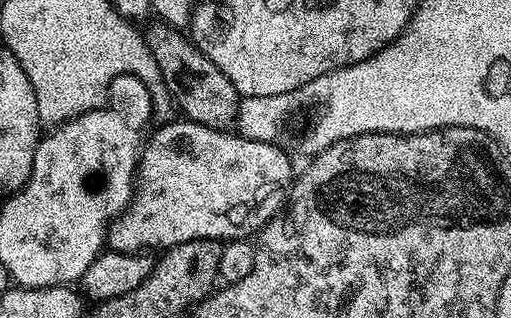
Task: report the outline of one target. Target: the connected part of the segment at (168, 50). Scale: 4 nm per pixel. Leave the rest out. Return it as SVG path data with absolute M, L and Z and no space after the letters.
M157 20L150 24L144 30L144 37L156 60L156 68L160 68L173 105L177 109L179 106L191 122L204 124L213 130L229 131L238 121L240 101L236 88L232 88L232 80L228 80L228 76L224 76L224 72L220 72L216 64L208 61L181 29Z

